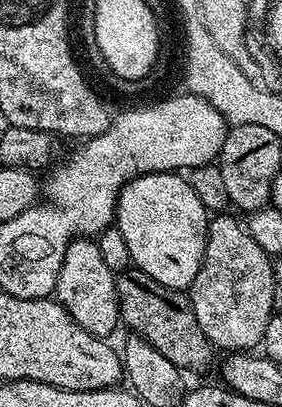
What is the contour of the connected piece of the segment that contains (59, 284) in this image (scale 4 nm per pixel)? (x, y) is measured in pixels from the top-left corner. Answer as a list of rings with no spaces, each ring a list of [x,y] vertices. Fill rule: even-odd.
[[[88,236],[73,238],[66,248],[66,256],[62,260],[62,268],[58,272],[54,297],[61,302],[86,328],[86,332],[108,336],[115,328],[116,322],[121,321],[120,299],[116,297],[116,274],[110,268],[106,268],[106,260],[102,260],[102,252],[98,252],[98,244]]]

